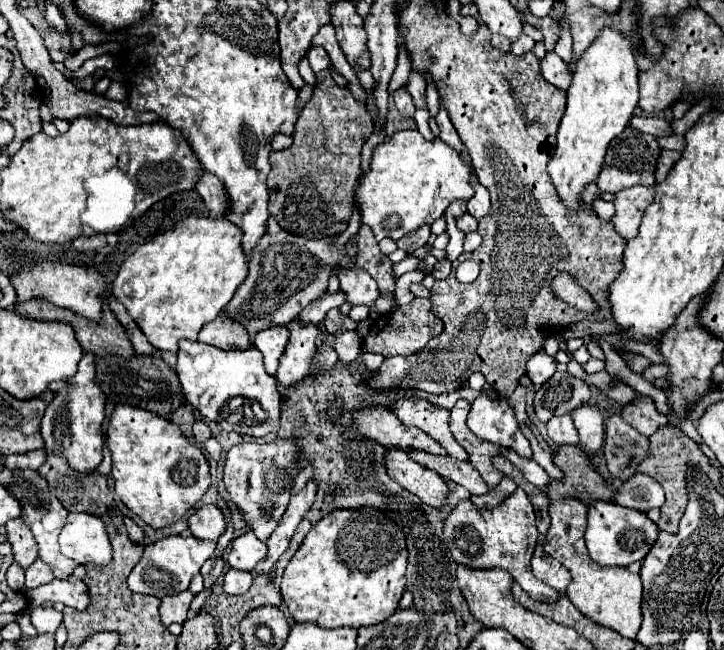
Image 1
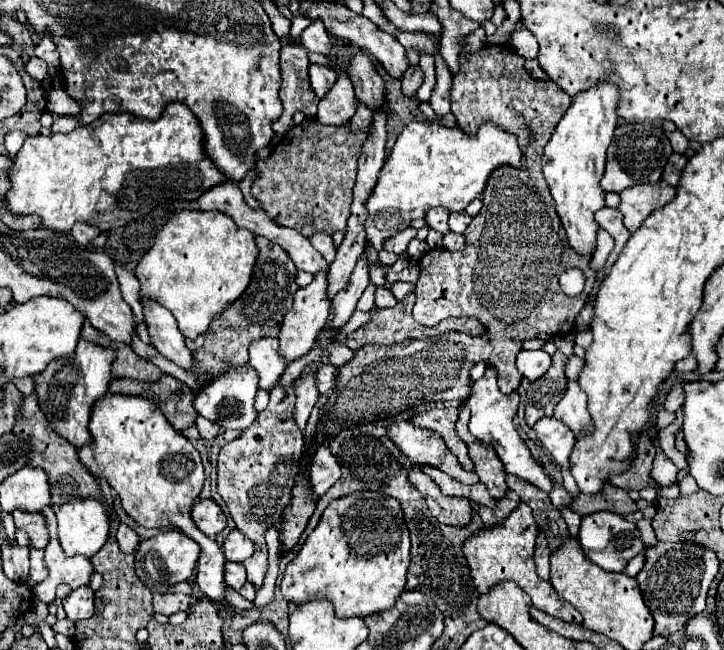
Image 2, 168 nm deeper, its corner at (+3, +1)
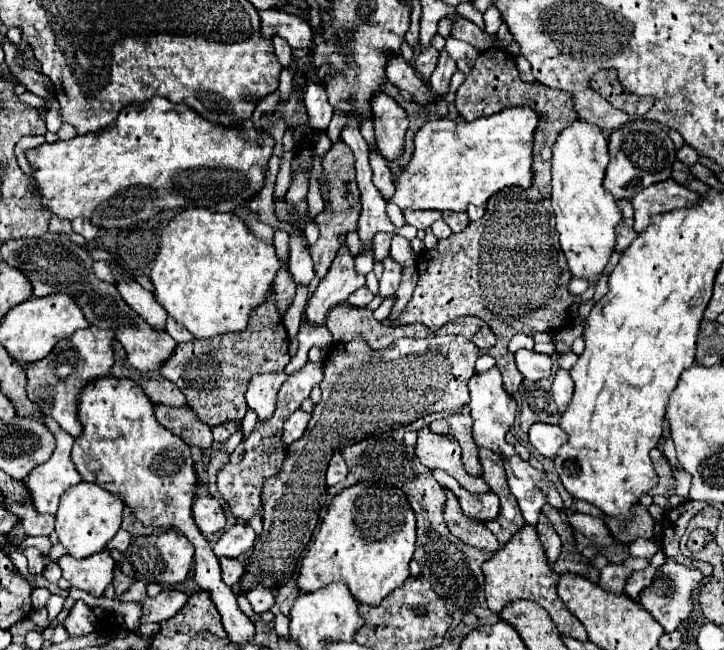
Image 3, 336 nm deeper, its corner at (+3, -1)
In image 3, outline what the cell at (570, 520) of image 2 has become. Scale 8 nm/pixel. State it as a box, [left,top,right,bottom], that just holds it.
[599,564,631,592]

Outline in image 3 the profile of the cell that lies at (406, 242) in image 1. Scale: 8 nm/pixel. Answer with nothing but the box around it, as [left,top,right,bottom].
[373,232,395,262]

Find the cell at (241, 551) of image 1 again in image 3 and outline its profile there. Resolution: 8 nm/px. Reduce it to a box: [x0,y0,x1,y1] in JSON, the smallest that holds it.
[213,524,257,558]

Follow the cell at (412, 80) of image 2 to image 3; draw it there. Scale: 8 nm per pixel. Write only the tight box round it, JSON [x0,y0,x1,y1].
[413,48,439,82]

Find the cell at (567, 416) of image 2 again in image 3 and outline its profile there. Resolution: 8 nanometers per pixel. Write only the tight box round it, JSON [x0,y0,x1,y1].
[551,368,575,414]

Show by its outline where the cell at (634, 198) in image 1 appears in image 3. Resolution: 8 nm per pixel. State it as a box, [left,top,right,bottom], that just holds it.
[633,180,699,232]

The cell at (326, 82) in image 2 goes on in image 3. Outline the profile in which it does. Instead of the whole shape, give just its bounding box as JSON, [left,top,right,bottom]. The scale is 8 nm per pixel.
[305,82,333,130]

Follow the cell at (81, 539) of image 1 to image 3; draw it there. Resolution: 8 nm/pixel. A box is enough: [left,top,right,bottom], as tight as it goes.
[55,482,123,558]

